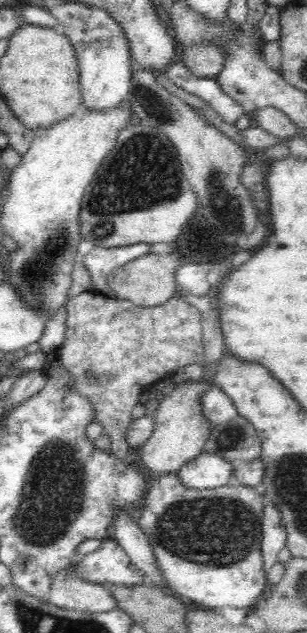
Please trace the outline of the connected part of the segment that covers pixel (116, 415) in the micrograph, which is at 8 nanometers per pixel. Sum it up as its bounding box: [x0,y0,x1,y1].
[54,291,204,456]

